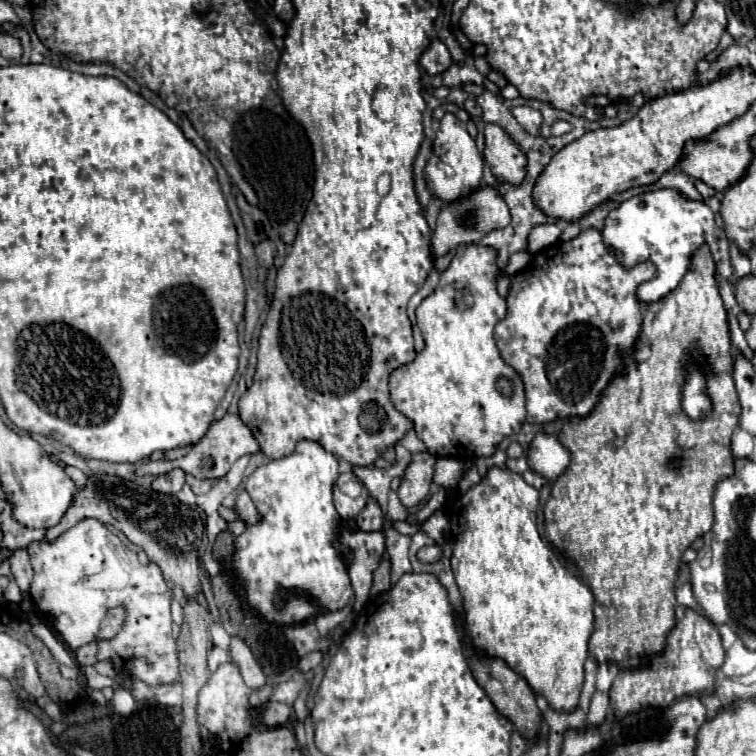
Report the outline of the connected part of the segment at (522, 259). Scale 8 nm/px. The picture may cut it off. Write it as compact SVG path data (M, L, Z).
M517 252L517 254L513 254L511 258L509 258L509 262L507 262L507 266L505 266L505 270L501 270L501 274L507 274L507 276L515 276L519 270L523 270L525 266L527 266L527 262L531 260L531 254L529 252Z

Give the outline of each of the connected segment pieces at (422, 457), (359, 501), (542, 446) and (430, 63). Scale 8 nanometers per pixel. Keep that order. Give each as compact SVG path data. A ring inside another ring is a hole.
M419 452L413 456L399 486L399 500L405 508L411 508L429 496L429 486L435 474L435 456L431 452Z
M339 474L335 486L333 486L333 502L335 502L335 508L339 512L341 518L355 518L359 514L359 510L367 504L367 498L369 498L369 492L365 486L361 486L361 492L357 496L349 496L343 492L343 484L347 484L351 480L351 474Z
M537 432L529 446L529 468L555 480L569 464L569 450L559 442L557 436L547 432Z
M431 40L429 48L421 54L419 58L419 64L423 66L423 70L429 74L429 76L439 76L443 74L445 70L449 70L451 66L451 56L449 56L449 50L445 48L445 44L441 40Z

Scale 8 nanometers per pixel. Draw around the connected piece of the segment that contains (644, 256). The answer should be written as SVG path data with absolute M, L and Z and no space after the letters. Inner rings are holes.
M675 188L645 192L621 202L619 208L609 212L601 234L605 244L625 268L633 268L647 260L655 264L657 274L637 288L637 296L645 304L655 302L675 290L689 268L691 254L701 244L709 244L711 248L711 254L717 262L719 284L725 280L733 280L733 268L729 262L729 240L725 232L715 226L711 208L703 200L683 198L683 194Z

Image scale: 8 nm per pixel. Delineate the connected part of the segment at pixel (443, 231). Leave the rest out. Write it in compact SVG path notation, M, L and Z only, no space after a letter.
M483 186L481 190L469 194L467 198L461 198L455 204L445 204L441 208L439 218L437 218L437 228L431 240L431 252L435 258L441 258L451 248L461 246L461 244L475 244L491 230L505 228L505 226L507 226L507 204L503 202L503 198L499 196L495 188Z

